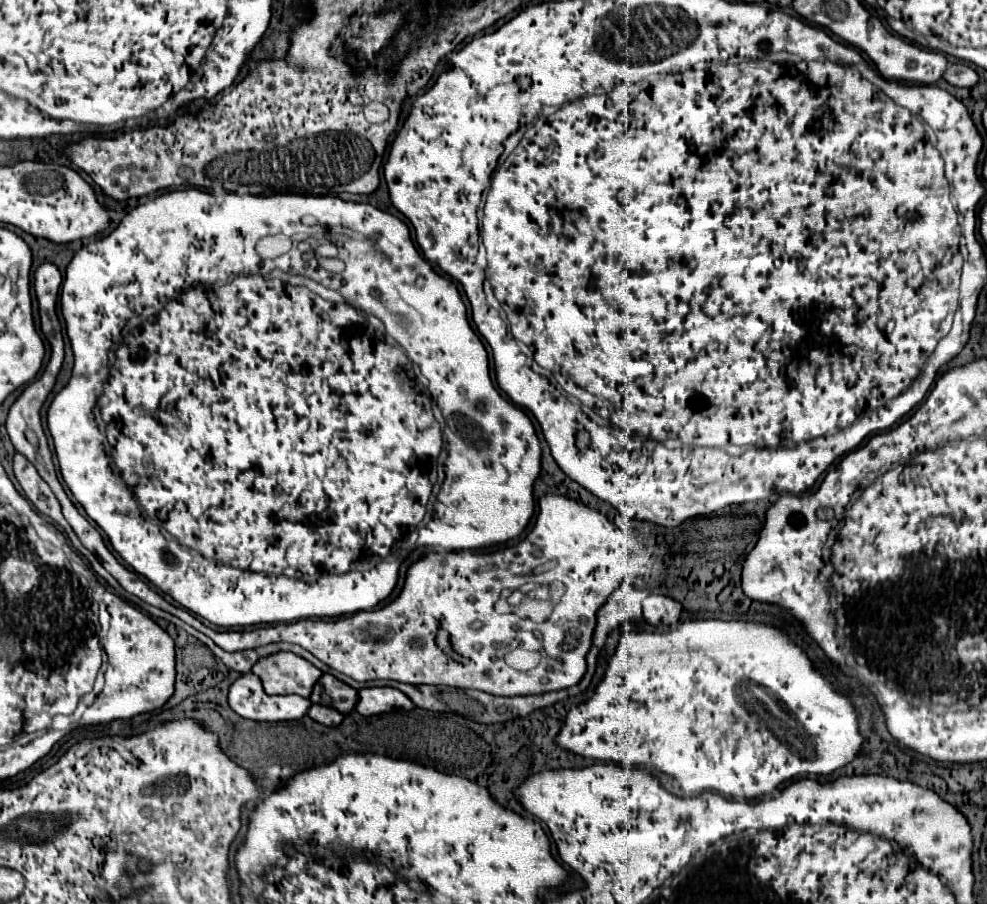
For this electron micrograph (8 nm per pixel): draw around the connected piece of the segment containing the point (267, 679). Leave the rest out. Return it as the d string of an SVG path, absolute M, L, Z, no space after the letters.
M279 652L271 658L261 658L251 672L261 678L267 694L297 694L305 698L311 696L313 686L323 676L319 668L291 652Z

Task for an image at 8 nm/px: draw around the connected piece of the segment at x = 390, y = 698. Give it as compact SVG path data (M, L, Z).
M383 686L383 688L363 688L363 690L359 690L359 704L357 704L359 714L375 716L375 714L389 712L393 708L415 710L415 704L411 702L411 698L407 698L397 688Z

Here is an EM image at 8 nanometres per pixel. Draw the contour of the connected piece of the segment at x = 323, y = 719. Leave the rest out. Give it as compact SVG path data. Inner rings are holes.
M313 704L307 712L315 722L319 724L325 724L325 726L339 726L341 720L343 720L343 714L333 710L333 708L327 708L327 706L321 706L321 704Z

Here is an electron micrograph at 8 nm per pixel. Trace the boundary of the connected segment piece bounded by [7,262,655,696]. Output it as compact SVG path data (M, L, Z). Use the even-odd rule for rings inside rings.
M41 264L35 272L35 294L37 294L37 302L39 302L39 316L41 316L41 330L47 338L47 342L51 344L51 358L43 370L43 376L39 376L35 382L31 382L23 394L15 400L15 404L9 410L7 416L7 434L15 446L17 452L21 452L29 462L33 462L33 466L37 468L39 476L51 486L53 494L57 496L57 500L61 502L63 508L63 516L65 520L71 524L73 532L79 536L81 544L95 552L103 564L103 568L131 594L135 594L137 598L141 598L143 602L157 606L177 618L181 618L183 622L187 622L189 626L195 626L199 632L207 634L217 646L221 646L227 652L241 652L241 650L251 650L257 646L267 646L271 642L291 642L291 644L299 644L301 648L309 650L315 658L319 658L323 664L327 664L329 668L357 680L357 682L367 682L367 680L397 680L397 682L405 682L405 684L431 684L431 686L451 686L451 688L471 688L471 690L481 690L481 692L489 692L495 696L529 696L529 694L545 694L545 692L557 692L557 690L565 690L571 686L577 686L581 682L581 678L587 672L587 652L591 650L591 640L593 640L593 632L597 626L597 612L599 608L607 602L607 598L615 592L615 588L629 576L629 578L637 578L637 576L645 576L651 566L653 566L653 550L643 542L641 532L623 532L617 524L609 522L605 514L601 514L595 508L589 508L587 504L573 500L569 496L561 496L561 494L545 494L539 500L539 514L535 520L533 530L519 542L501 550L495 550L491 554L477 554L477 552L427 552L423 554L417 562L413 562L407 568L405 574L405 584L401 594L391 600L389 604L385 604L379 610L369 610L369 620L363 616L365 612L359 614L351 614L351 616L341 616L341 618L333 618L333 620L313 620L313 618L305 618L305 620L297 620L297 622L289 622L289 624L275 624L269 628L257 628L251 631L233 631L225 630L225 632L217 632L209 626L205 626L199 618L195 618L191 612L187 612L185 608L173 606L169 604L163 596L159 596L155 590L151 590L149 584L145 584L135 572L131 572L129 568L125 568L123 564L117 562L117 558L113 556L113 552L105 546L101 534L97 532L95 526L89 524L87 518L83 518L79 514L79 510L75 508L75 504L69 500L69 496L65 494L55 466L53 466L53 456L49 450L49 442L47 436L43 432L43 424L41 424L41 406L47 400L49 392L55 386L57 374L61 370L61 364L65 360L65 342L63 342L63 332L61 332L61 322L57 316L57 294L59 294L59 286L61 286L61 272L55 264ZM529 584L531 590L529 594L521 592L521 586ZM554 589L561 598L561 602L557 604L557 608L551 614L551 620L545 620L541 624L529 620L529 618L519 618L517 614L497 614L493 610L493 604L503 596L503 592L507 594L507 602L511 606L523 602L525 598L541 598L541 600L549 600L554 595ZM479 620L481 628L473 630L471 622ZM439 626L443 626L447 630L447 638L449 638L449 646L441 648L435 642L435 636L439 632ZM533 630L541 630L543 632L543 642L537 640L533 636ZM517 646L521 646L525 650L537 650L541 652L541 662L539 666L535 666L535 670L513 670L505 664L505 654Z

